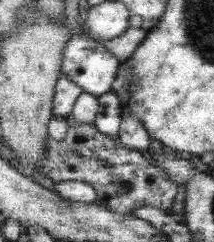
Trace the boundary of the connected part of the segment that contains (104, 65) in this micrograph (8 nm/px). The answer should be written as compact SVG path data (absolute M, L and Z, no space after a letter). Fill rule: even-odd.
M90 36L71 37L64 50L63 60L60 62L60 74L72 79L82 91L103 99L107 92L111 92L112 82L120 63L112 53Z

